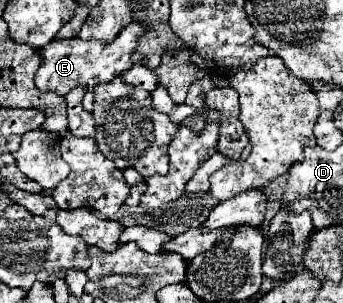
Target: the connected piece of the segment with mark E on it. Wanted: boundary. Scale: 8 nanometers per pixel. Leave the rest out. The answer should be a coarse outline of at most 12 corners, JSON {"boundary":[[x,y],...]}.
{"boundary":[[132,20],[112,42],[52,40],[40,90],[94,88],[132,68],[148,26]]}

